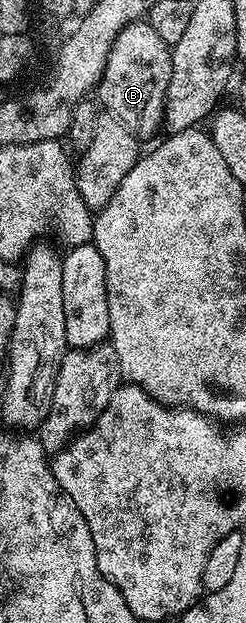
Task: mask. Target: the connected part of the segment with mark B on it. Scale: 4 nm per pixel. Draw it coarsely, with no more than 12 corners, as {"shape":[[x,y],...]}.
{"shape":[[119,32],[97,101],[140,138],[164,124],[171,46]]}

